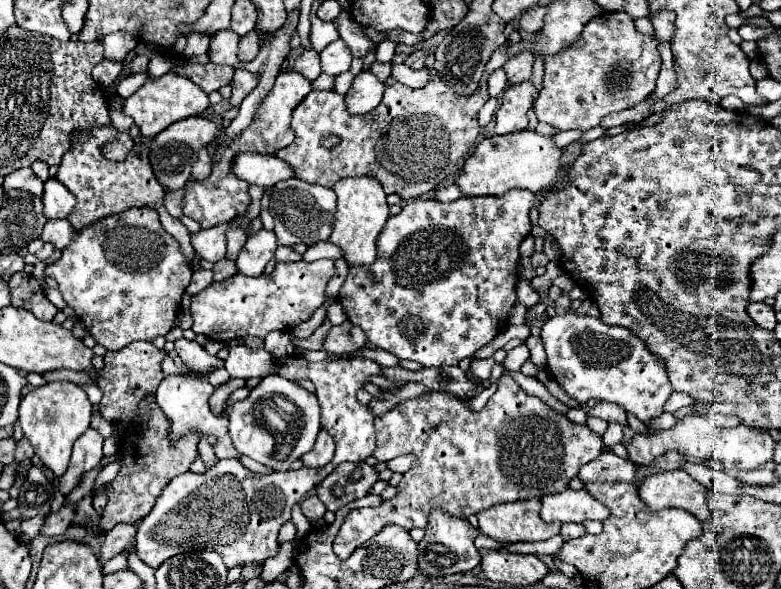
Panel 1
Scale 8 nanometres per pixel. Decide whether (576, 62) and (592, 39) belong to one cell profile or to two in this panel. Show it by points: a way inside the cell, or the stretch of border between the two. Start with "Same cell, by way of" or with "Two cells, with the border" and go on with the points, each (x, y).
Same cell, by way of (586, 49)

